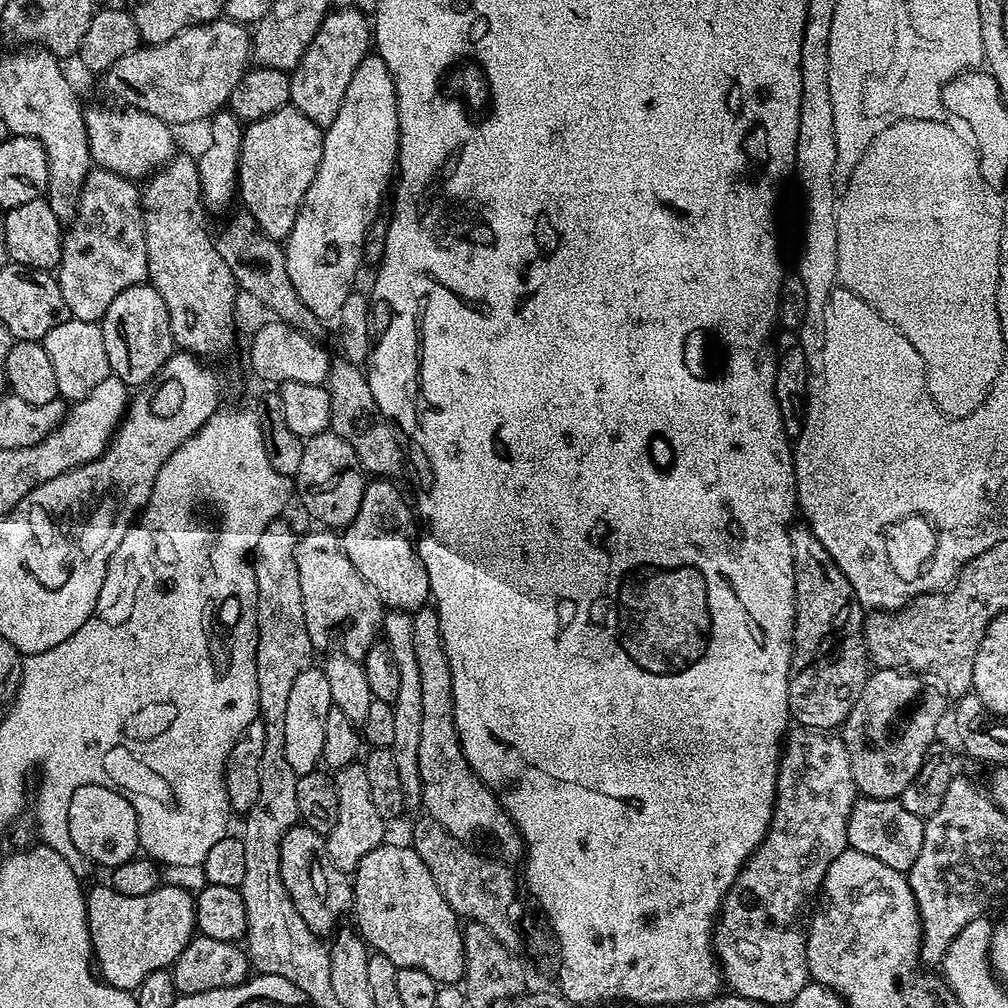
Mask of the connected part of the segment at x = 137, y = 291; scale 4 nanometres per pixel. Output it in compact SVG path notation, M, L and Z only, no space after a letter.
M151 283L135 284L122 290L122 294L110 302L110 310L106 310L99 325L102 342L106 342L106 358L110 358L111 375L117 376L127 386L147 384L173 355L170 314L166 302L162 302L162 294L158 294Z

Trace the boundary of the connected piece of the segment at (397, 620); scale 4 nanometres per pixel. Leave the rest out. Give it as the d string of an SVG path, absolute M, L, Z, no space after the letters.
M395 610L385 611L382 640L393 652L399 671L398 696L391 703L394 710L394 742L391 747L394 767L398 769L398 782L402 786L405 809L419 809L424 794L418 766L418 742L422 742L422 674L418 674L418 657L414 654L414 622L411 615Z

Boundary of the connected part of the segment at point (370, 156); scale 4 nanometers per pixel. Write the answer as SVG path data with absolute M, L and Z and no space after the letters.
M370 54L358 62L358 70L354 70L354 78L350 78L350 86L346 86L342 110L338 110L338 118L334 118L332 125L324 132L322 162L314 182L310 182L310 190L306 190L306 198L300 213L296 215L294 226L282 244L290 282L294 284L298 298L306 302L314 315L321 318L338 317L344 300L354 290L355 284L352 283L356 280L356 271L362 268L366 230L370 222L374 222L382 198L393 183L399 150L400 123L392 75L379 54Z

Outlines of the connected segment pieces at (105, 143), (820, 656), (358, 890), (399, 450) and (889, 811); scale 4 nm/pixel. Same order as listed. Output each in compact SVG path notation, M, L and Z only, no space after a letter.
M96 104L93 108L83 109L88 149L93 165L110 170L133 182L143 181L177 155L176 140L172 137L173 125L137 108L115 107L103 108L102 105Z
M793 527L788 533L794 558L794 590L796 591L796 621L792 635L792 665L788 675L788 711L801 728L836 730L854 710L858 694L866 686L870 675L868 647L864 645L865 609L854 594L852 584L838 570L836 560L830 558L826 546L814 538L811 528Z
M407 843L379 844L362 862L358 862L352 880L351 915L356 915L355 931L359 932L365 944L372 952L381 952L394 962L397 968L413 968L426 970L430 978L434 978L441 986L459 985L464 979L464 933L461 917L442 898L442 890L438 890L438 882L430 874L426 862L422 862L419 854Z
M343 358L333 359L328 369L326 387L330 394L331 431L338 434L354 450L361 468L376 478L396 478L406 468L406 453L391 419L378 410L370 390L365 369Z
M865 796L857 799L850 810L848 819L848 846L862 854L870 854L870 858L878 858L878 862L886 862L894 870L907 874L922 851L922 834L924 820L918 814L910 814L899 799L883 800Z

